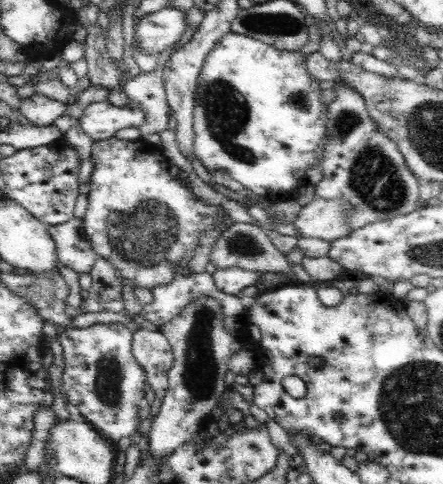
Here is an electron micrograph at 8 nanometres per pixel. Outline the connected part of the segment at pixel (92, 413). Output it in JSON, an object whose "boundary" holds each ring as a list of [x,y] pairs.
{"boundary":[[[96,323],[85,328],[68,327],[58,335],[57,341],[63,350],[61,386],[67,393],[67,404],[76,406],[84,420],[90,423],[98,434],[110,438],[112,442],[118,443],[120,438],[128,438],[138,428],[139,404],[144,400],[149,387],[144,369],[130,352],[132,331],[121,323]]]}

